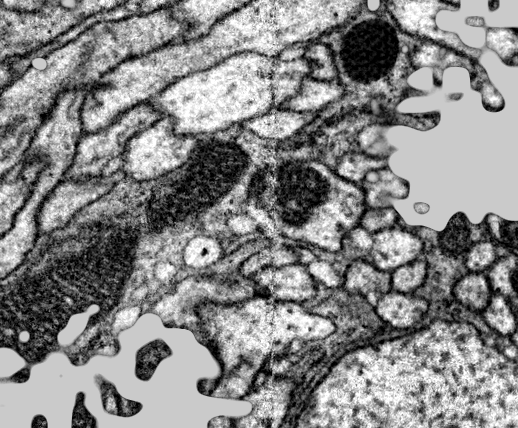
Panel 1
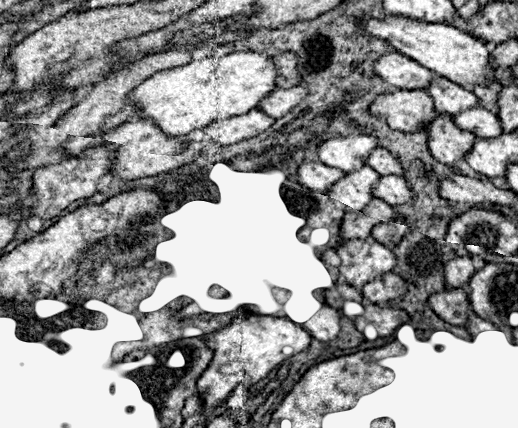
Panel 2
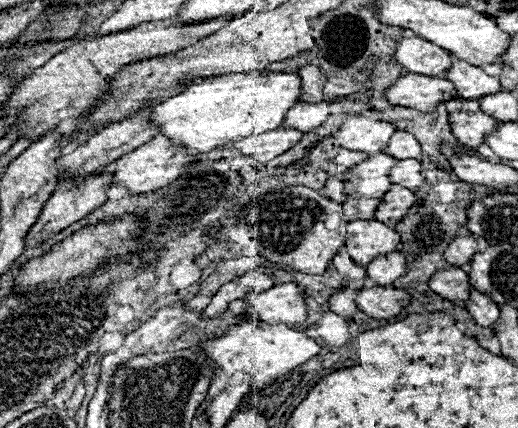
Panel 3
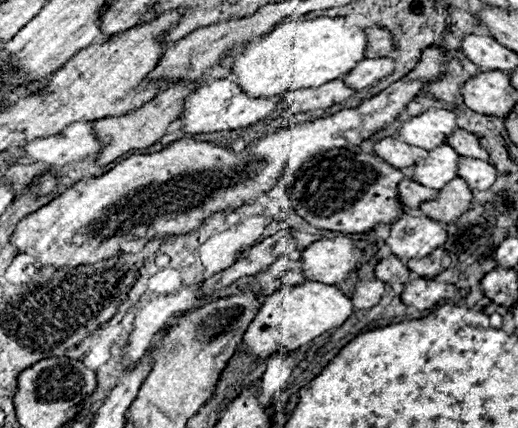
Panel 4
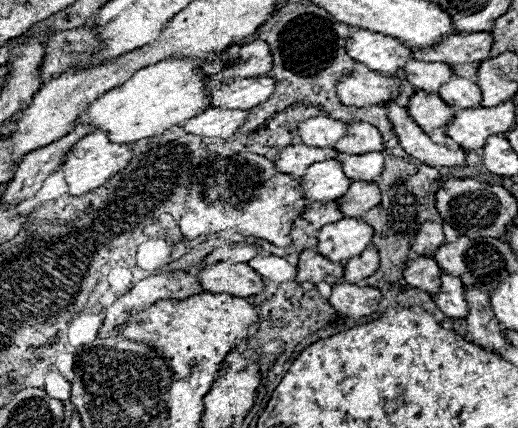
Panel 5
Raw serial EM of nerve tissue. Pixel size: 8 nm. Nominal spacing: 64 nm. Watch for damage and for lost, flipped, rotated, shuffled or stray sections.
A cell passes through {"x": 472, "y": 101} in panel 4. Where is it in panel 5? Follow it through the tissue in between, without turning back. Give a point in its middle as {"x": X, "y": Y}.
{"x": 363, "y": 88}

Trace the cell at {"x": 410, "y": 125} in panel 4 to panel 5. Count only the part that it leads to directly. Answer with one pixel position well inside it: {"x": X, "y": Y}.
{"x": 320, "y": 131}

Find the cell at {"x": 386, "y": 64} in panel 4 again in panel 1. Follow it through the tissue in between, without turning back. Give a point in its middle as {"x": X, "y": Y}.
{"x": 315, "y": 96}

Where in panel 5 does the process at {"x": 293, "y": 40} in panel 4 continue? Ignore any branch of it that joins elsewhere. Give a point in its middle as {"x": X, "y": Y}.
{"x": 156, "y": 99}

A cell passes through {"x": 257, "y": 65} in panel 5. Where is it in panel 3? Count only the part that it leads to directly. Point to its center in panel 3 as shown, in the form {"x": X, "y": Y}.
{"x": 314, "y": 80}

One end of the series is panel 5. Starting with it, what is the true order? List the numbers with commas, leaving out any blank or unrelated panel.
5, 1, 3, 2, 4

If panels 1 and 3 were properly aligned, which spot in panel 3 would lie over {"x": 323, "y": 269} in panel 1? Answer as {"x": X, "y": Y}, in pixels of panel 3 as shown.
{"x": 305, "y": 290}

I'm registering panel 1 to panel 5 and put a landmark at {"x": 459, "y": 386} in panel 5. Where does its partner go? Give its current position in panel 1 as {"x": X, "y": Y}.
{"x": 497, "y": 401}

